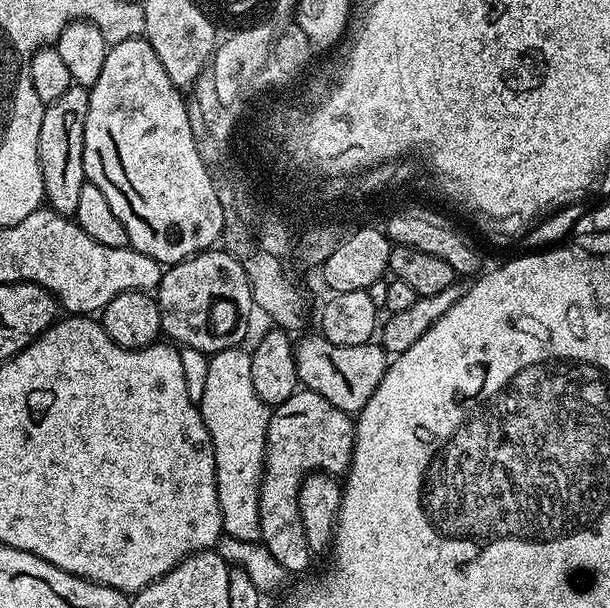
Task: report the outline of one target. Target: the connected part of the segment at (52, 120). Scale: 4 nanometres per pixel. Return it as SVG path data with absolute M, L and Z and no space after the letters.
M81 84L70 86L62 98L44 108L42 130L38 130L38 158L44 183L44 198L47 207L53 212L69 218L75 217L78 210L78 198L84 179L84 131L86 114L90 111L88 89Z

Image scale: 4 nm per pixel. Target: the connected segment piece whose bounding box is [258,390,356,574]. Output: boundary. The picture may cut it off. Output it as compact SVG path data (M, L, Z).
M297 390L286 402L271 409L272 417L266 430L266 450L264 451L264 473L260 479L258 498L258 518L260 519L259 543L274 556L274 560L284 568L285 573L304 572L308 563L314 560L314 553L308 549L306 530L302 530L302 514L298 514L298 490L302 482L312 472L329 472L337 478L348 471L354 450L356 425L349 413L338 410L322 394L307 390Z

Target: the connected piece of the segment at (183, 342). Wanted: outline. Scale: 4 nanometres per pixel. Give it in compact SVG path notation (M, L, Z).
M198 252L182 262L167 265L160 273L160 285L154 289L154 295L160 311L160 330L169 341L205 354L238 348L245 343L243 340L248 336L248 323L254 313L252 287L243 264L229 252Z

